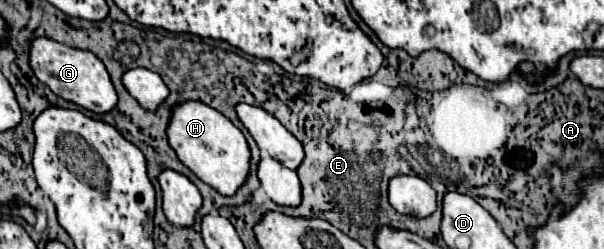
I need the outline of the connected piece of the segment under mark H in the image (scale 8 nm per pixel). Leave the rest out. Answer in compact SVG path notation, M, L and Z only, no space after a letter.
M183 101L171 109L167 139L181 163L221 195L233 195L249 171L249 147L241 129L201 101Z

